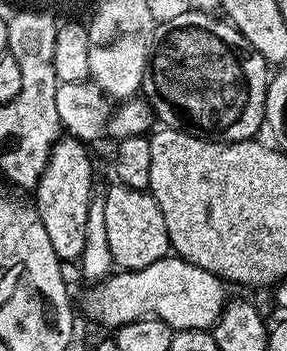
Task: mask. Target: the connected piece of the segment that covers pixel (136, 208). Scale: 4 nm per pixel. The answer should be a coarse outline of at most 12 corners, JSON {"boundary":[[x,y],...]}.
{"boundary":[[148,190],[104,192],[113,262],[147,269],[170,254],[167,221]]}

